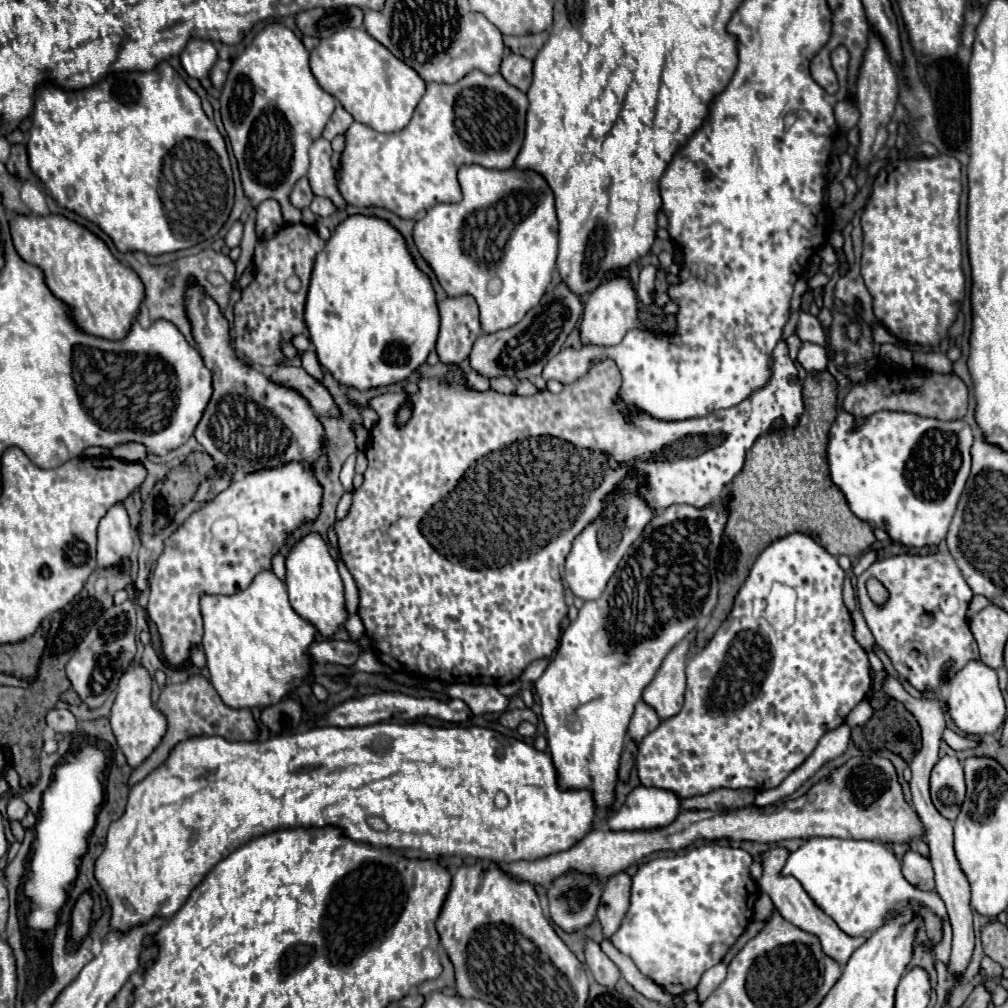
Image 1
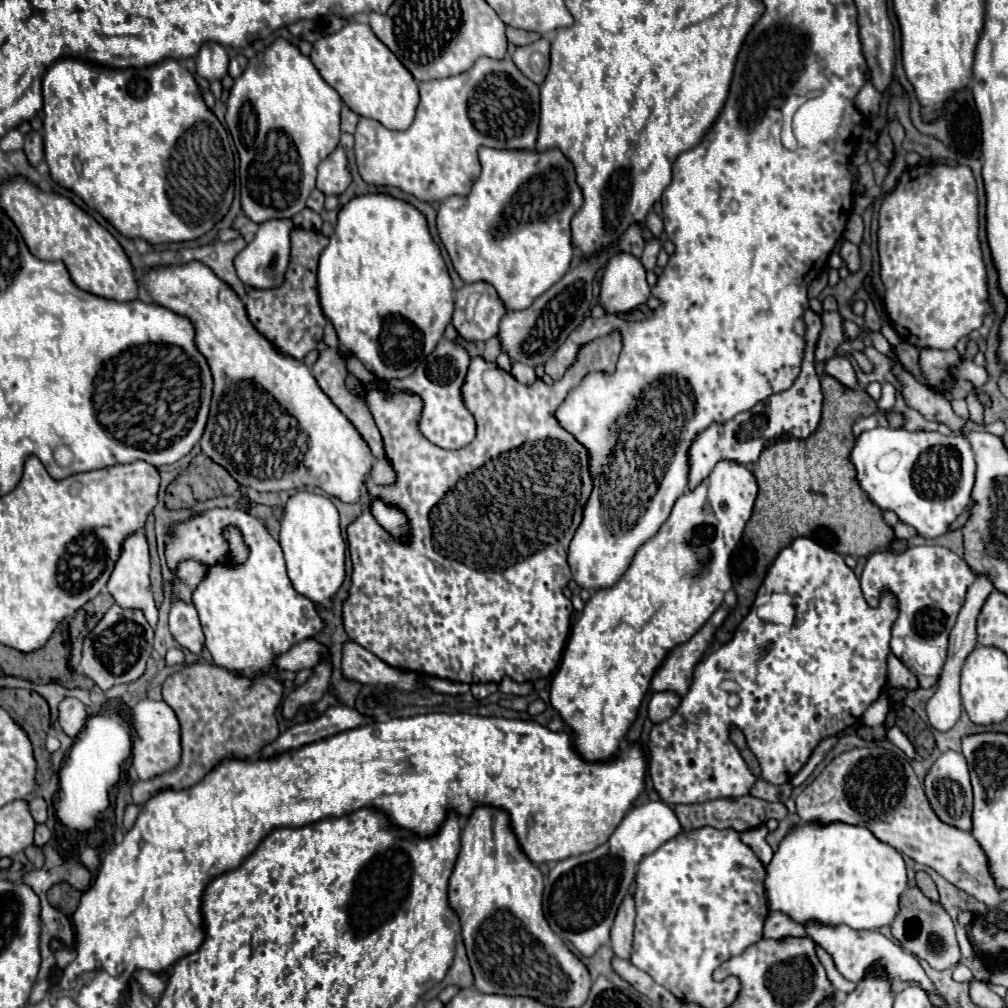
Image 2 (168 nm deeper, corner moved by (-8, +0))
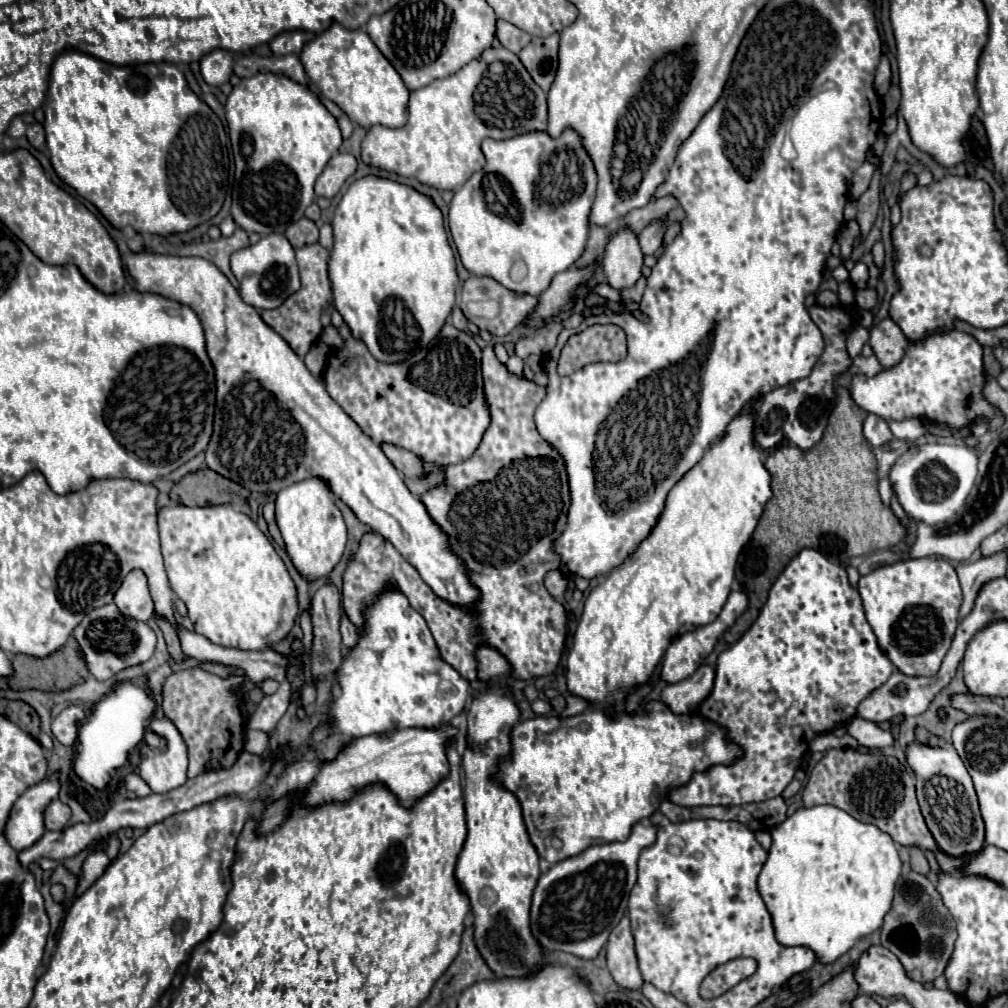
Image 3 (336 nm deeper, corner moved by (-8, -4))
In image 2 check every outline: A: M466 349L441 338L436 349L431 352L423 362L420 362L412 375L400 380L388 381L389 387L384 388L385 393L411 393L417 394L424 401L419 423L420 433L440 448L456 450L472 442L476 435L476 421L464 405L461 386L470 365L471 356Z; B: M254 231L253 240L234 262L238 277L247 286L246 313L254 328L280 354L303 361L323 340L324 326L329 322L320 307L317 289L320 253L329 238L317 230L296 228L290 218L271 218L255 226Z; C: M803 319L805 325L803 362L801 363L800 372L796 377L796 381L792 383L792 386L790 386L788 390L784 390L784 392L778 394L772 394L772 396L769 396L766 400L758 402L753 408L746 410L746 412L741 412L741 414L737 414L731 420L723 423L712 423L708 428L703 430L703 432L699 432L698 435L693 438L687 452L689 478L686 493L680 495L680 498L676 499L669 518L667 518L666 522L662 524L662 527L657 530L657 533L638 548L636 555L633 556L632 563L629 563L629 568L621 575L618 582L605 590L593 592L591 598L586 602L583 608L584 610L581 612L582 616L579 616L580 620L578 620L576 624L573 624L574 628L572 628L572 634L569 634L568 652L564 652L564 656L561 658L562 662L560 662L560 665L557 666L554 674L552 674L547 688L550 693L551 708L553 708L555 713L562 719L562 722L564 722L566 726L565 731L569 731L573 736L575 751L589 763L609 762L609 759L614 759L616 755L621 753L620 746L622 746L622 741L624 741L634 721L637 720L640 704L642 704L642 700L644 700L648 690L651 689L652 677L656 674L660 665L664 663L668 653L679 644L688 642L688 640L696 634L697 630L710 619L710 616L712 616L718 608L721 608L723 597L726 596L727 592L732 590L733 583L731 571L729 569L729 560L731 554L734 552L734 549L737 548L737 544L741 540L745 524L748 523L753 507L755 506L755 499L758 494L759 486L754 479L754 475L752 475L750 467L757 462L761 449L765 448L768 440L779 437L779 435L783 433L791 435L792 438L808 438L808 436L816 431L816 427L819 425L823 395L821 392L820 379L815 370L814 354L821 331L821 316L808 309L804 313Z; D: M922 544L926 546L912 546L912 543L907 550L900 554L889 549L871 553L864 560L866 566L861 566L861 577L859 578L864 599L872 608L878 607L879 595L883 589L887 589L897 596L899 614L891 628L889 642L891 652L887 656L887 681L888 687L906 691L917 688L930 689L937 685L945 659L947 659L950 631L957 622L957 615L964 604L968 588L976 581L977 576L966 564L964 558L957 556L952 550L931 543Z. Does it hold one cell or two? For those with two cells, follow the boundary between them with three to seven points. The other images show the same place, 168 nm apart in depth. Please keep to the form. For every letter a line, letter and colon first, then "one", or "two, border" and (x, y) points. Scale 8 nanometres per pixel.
A: one
B: two, border (294, 226), (289, 234), (289, 260), (281, 283), (271, 288), (247, 287)
C: two, border (749, 468), (736, 461), (719, 461), (694, 489), (687, 491)
D: two, border (891, 652), (915, 676), (919, 687)

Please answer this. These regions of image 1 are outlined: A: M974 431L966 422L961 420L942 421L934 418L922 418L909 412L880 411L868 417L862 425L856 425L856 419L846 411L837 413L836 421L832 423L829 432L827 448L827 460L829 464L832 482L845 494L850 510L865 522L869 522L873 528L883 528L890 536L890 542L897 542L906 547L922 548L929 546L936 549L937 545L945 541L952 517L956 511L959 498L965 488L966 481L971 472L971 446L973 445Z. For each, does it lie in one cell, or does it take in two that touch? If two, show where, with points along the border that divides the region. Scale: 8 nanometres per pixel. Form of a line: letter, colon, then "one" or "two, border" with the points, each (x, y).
A: one

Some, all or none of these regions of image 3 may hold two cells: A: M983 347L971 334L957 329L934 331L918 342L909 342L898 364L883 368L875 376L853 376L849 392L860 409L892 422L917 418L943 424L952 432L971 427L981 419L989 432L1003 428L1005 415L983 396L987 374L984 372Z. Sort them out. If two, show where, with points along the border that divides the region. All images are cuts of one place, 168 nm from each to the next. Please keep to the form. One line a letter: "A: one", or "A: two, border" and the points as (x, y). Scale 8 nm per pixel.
A: one

